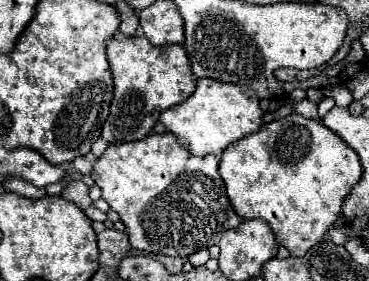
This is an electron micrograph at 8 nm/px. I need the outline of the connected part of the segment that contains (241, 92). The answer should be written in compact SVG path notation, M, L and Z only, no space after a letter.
M197 80L197 90L193 92L193 96L183 104L165 110L159 120L167 126L169 132L183 140L181 146L185 146L191 154L221 156L229 144L253 132L259 132L263 126L263 114L265 112L259 106L259 98L251 88L225 84L219 80Z

